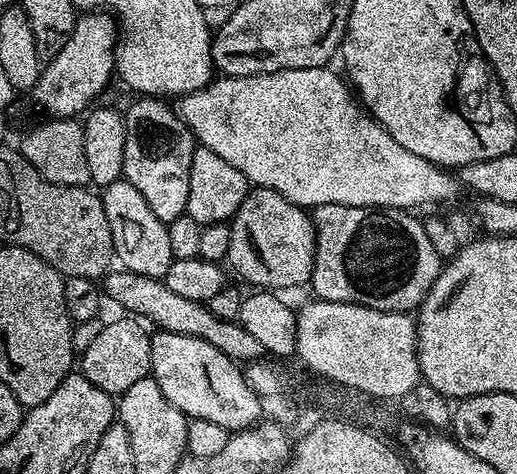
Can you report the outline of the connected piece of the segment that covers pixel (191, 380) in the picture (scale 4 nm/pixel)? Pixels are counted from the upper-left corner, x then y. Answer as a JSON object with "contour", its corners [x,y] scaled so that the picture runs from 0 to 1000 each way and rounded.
{"contour":[[[302,698],[292,713],[290,791],[311,814],[311,831],[371,886],[397,882],[397,890],[435,899],[441,914],[453,916],[503,884],[505,840],[487,823],[472,778],[427,747],[420,730],[404,730],[379,709]]]}

